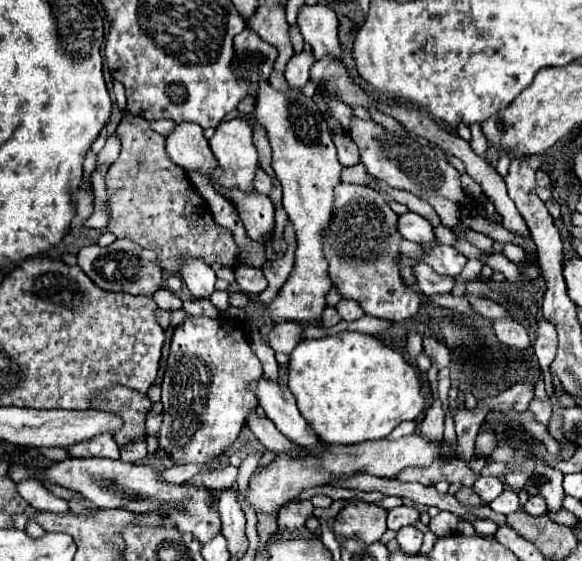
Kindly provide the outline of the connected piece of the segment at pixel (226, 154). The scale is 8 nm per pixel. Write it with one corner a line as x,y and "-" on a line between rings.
234,118
234,120
226,120
222,124
216,126
216,132
214,136
208,140
210,142
210,148
218,160
218,168
214,170
214,178
216,182
222,186
222,188
232,188
232,186
238,186
238,188
244,188
248,192
252,192
252,178
254,178
254,172
258,168
258,152
252,144
252,128
246,120
242,118

